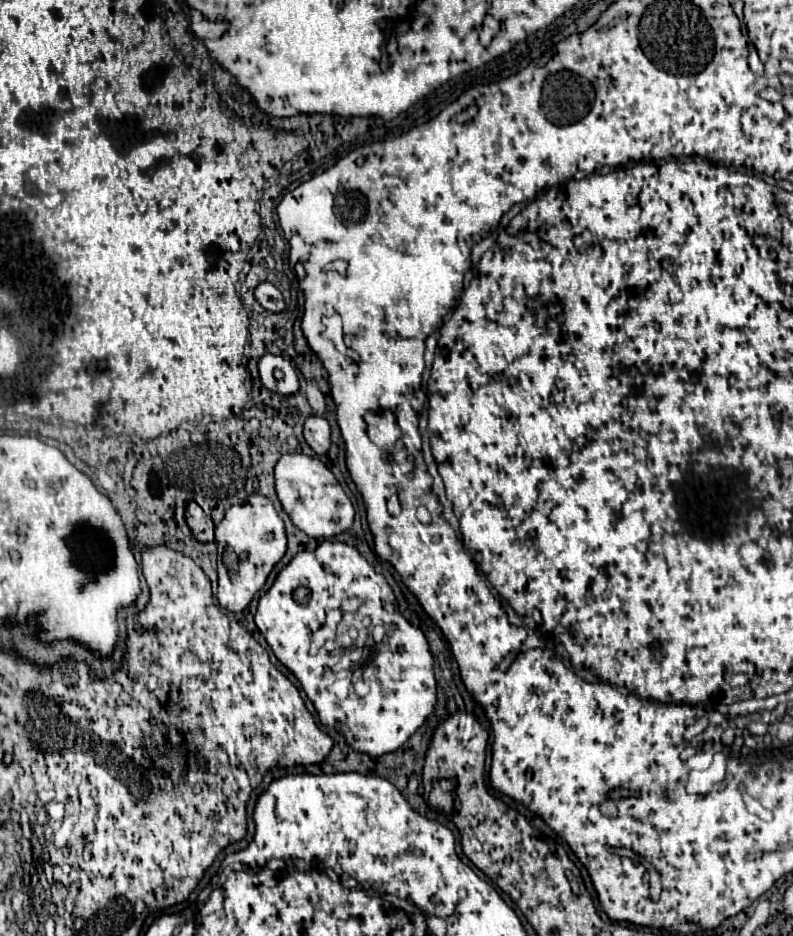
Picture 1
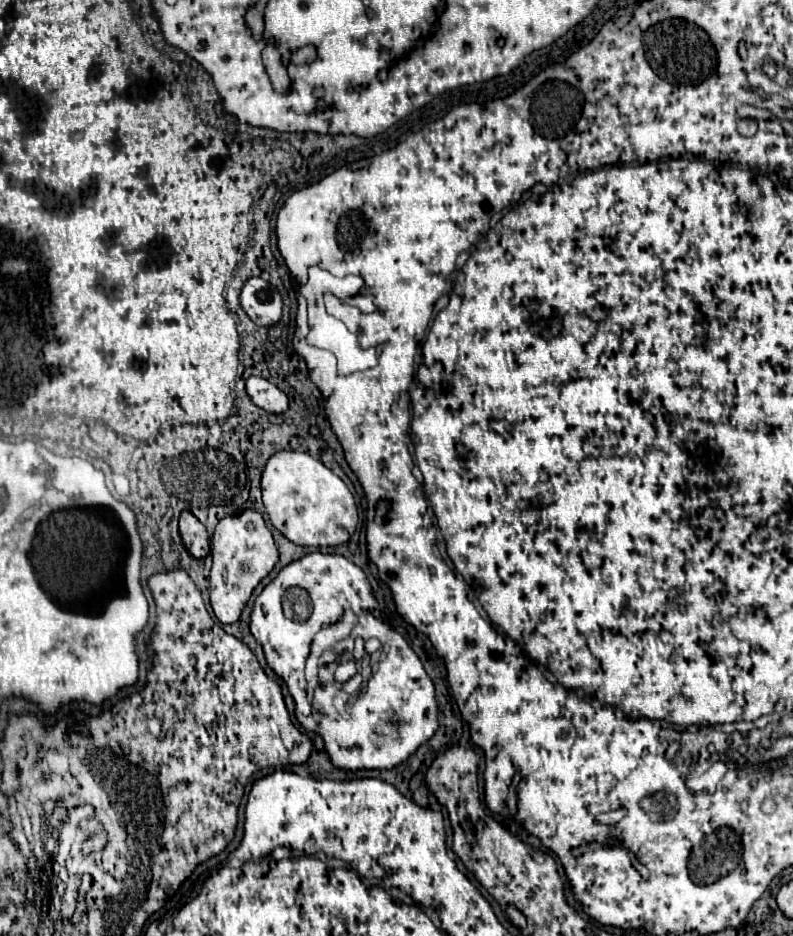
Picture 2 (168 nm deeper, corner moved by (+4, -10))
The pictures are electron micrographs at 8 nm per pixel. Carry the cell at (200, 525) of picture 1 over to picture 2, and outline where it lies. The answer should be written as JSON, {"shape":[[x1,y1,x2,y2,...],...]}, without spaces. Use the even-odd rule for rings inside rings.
{"shape":[[189,510,181,512,179,532,181,532,183,544,191,556,205,558,209,554,209,534,203,528,203,524]]}

